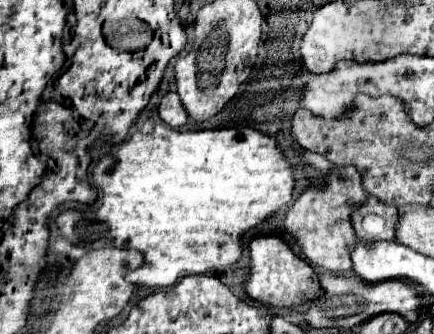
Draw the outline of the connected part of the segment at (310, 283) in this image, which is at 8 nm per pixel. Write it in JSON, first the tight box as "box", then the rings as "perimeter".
{"box":[245,236,323,308],"perimeter":[[[279,236],[253,238],[251,264],[253,264],[253,268],[245,282],[245,288],[247,288],[247,294],[261,304],[291,308],[291,306],[297,306],[297,304],[303,304],[309,300],[317,300],[323,292],[315,270],[305,260],[301,260]]]}

